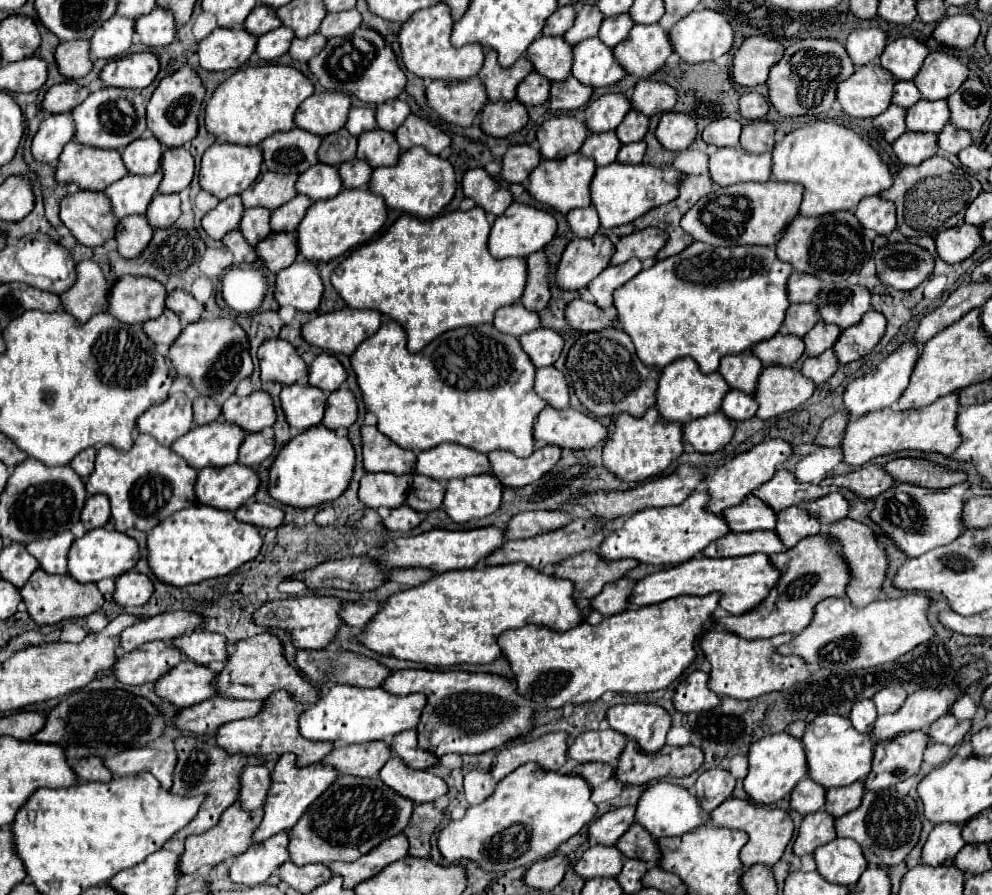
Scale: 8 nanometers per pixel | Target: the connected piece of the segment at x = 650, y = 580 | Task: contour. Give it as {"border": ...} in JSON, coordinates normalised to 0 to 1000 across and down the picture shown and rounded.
{"border":[[[758,618],[750,622],[738,622],[738,625],[696,625],[692,629],[685,629],[681,634],[657,640],[643,649],[639,656],[639,663],[635,667],[635,674],[641,678],[657,676],[671,672],[675,667],[685,665],[714,665],[718,660],[728,660],[730,667],[726,669],[726,678],[732,680],[736,687],[750,687],[756,685],[760,678],[764,678],[774,663],[782,656],[782,649],[786,649],[786,636],[778,631],[776,622],[770,618]]]}

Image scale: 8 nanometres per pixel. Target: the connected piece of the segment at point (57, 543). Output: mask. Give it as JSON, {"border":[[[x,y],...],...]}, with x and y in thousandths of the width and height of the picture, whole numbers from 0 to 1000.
{"border":[[[60,596],[56,600],[50,602],[40,602],[40,604],[32,604],[26,609],[28,618],[32,618],[32,622],[38,625],[40,634],[48,640],[67,640],[67,622],[69,622],[69,613],[75,604],[75,598],[69,596]]]}

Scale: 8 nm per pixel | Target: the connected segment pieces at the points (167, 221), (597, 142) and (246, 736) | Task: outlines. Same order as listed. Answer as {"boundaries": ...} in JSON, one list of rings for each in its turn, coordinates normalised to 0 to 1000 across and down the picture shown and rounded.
{"boundaries":[[[[157,218],[153,220],[147,245],[155,256],[165,256],[181,242],[181,222],[179,218]]],[[[611,146],[611,149],[597,149],[589,162],[585,164],[585,171],[593,178],[599,178],[601,187],[609,187],[613,182],[621,180],[621,171],[625,166],[625,158],[621,155],[619,146]]],[[[278,772],[270,779],[266,792],[258,801],[232,806],[224,810],[218,819],[218,830],[226,835],[230,841],[252,841],[260,846],[266,846],[272,841],[280,841],[280,844],[298,841],[302,857],[323,853],[337,837],[337,832],[331,832],[331,828],[306,828],[306,823],[298,819],[298,801],[302,801],[302,792],[306,792],[306,788],[298,788],[298,783],[290,779],[290,774]]]]}

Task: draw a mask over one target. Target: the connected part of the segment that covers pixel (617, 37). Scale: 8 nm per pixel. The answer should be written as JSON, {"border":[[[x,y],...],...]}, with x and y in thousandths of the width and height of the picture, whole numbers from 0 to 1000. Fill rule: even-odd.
{"border":[[[633,15],[621,17],[621,19],[611,19],[609,26],[607,26],[607,30],[605,30],[605,35],[603,35],[603,41],[605,41],[605,46],[609,50],[621,53],[633,39],[633,35],[637,32],[637,28],[639,26],[637,26],[637,21],[635,21]]]}

